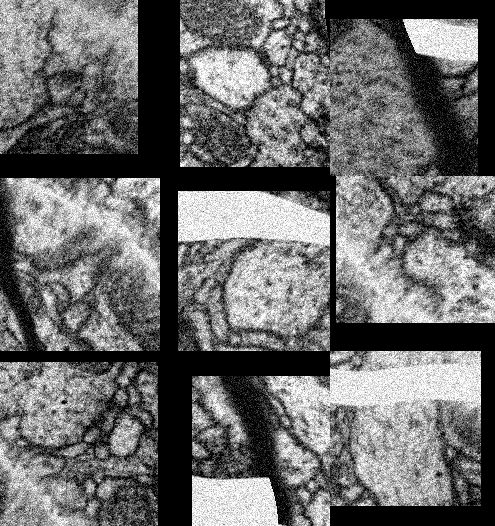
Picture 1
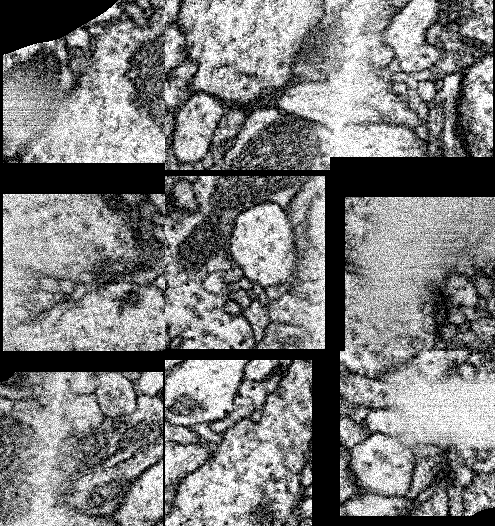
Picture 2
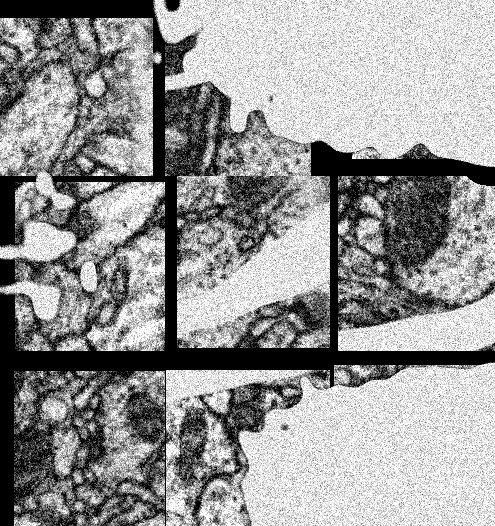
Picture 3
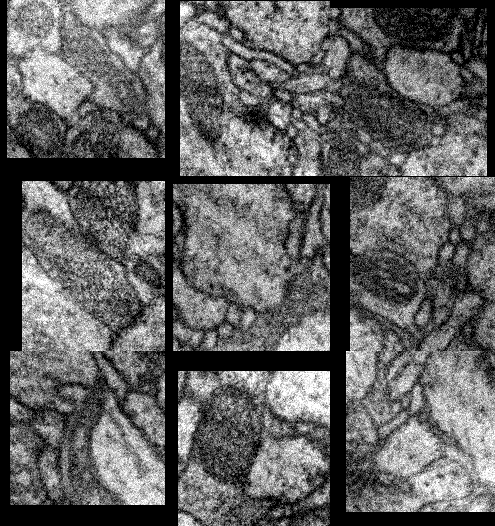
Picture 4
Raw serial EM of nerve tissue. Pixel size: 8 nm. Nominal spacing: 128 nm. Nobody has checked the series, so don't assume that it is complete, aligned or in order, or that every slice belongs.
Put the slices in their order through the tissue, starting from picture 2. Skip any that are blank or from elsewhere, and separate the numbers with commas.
2, 1, 4, 3

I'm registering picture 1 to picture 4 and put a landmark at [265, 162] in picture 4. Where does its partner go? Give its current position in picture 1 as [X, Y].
[26, 28]

